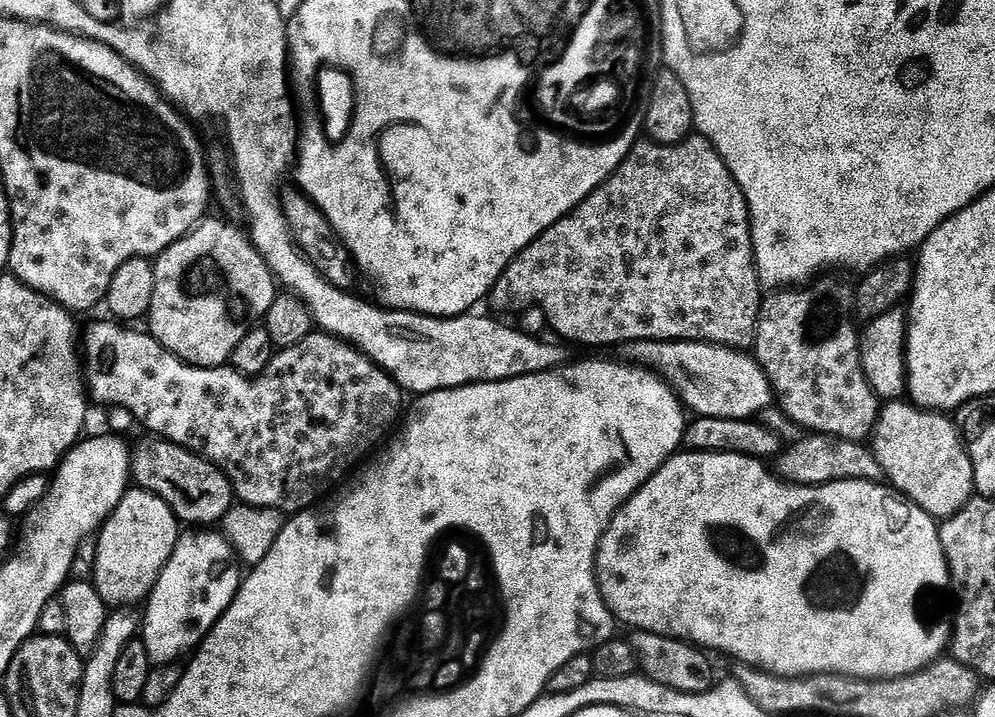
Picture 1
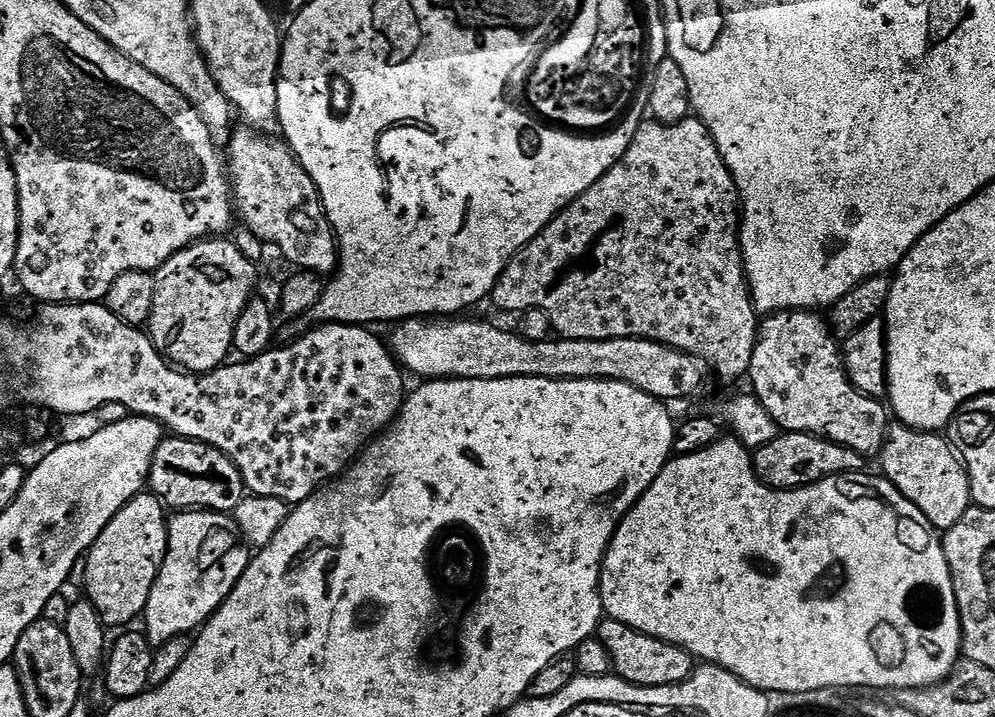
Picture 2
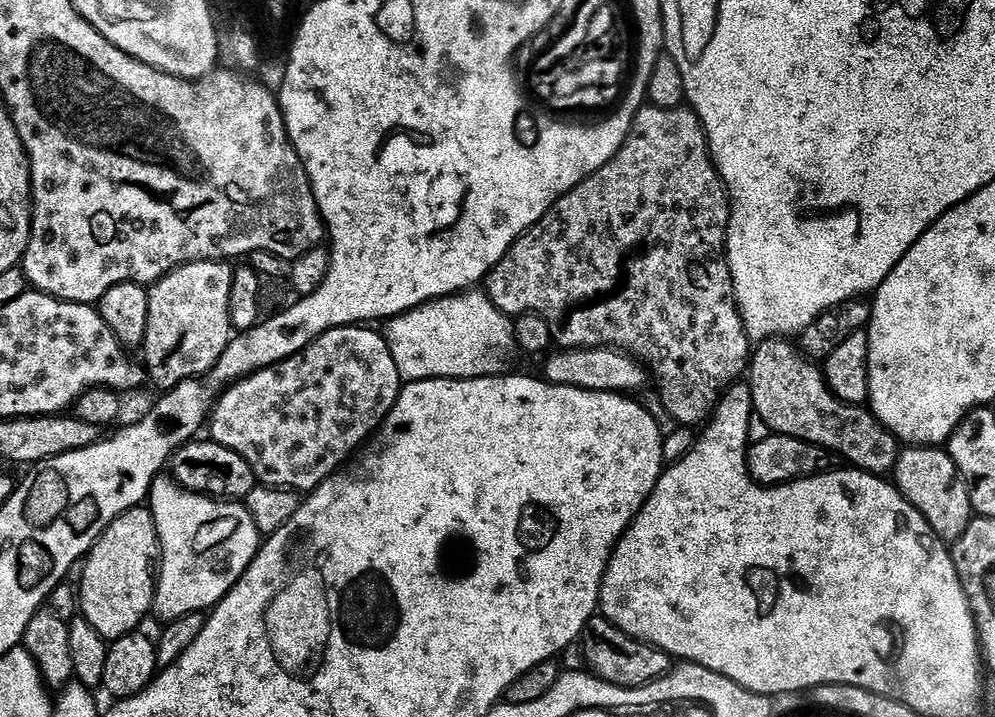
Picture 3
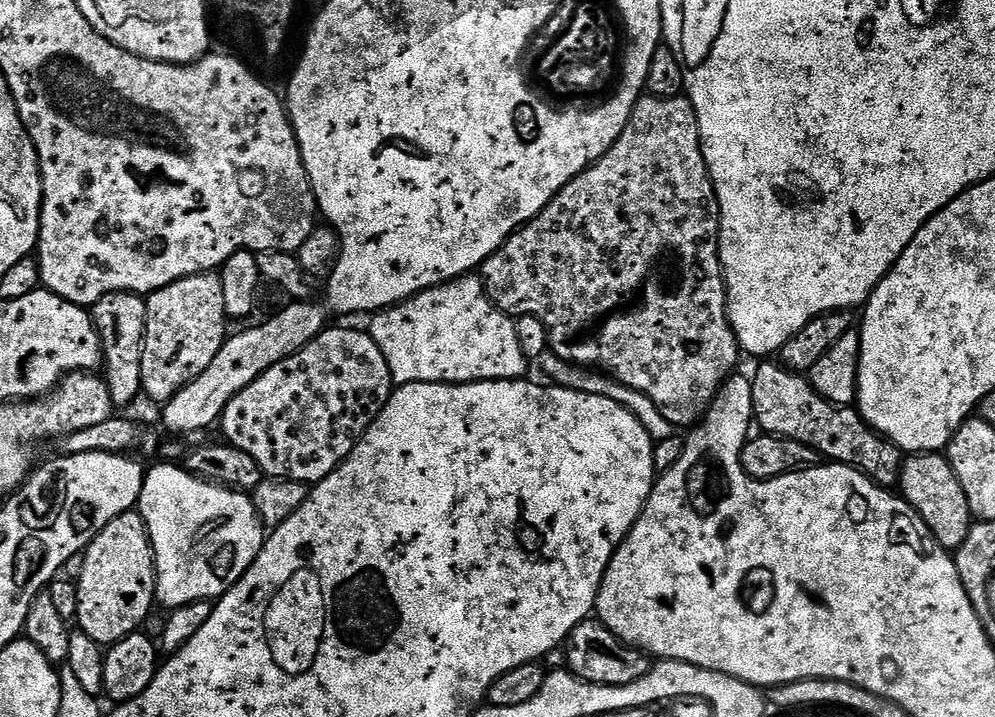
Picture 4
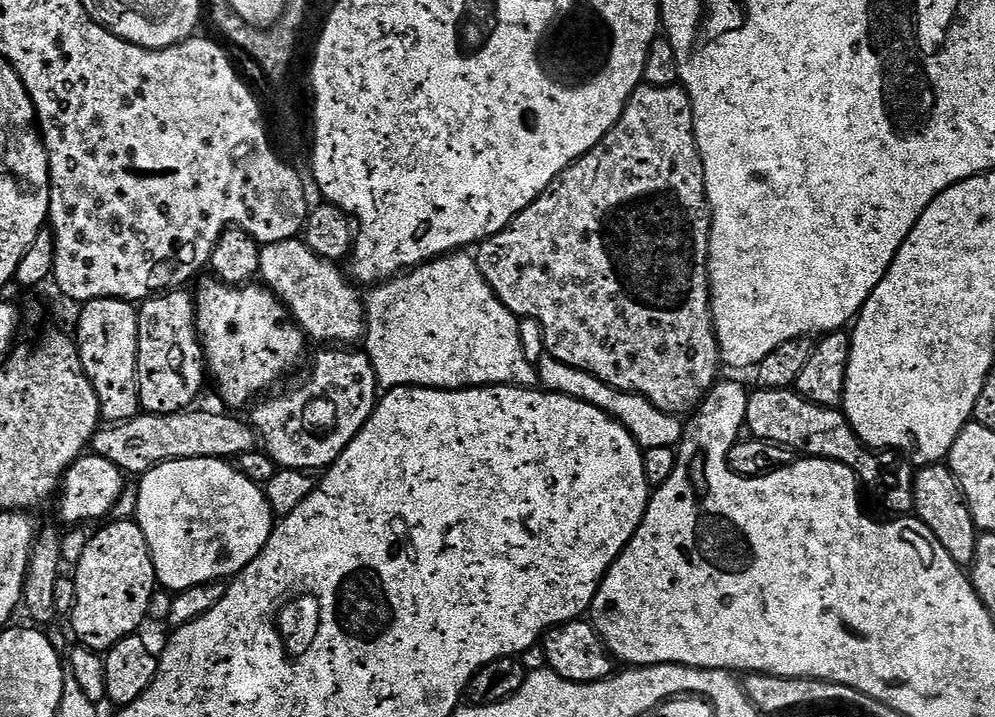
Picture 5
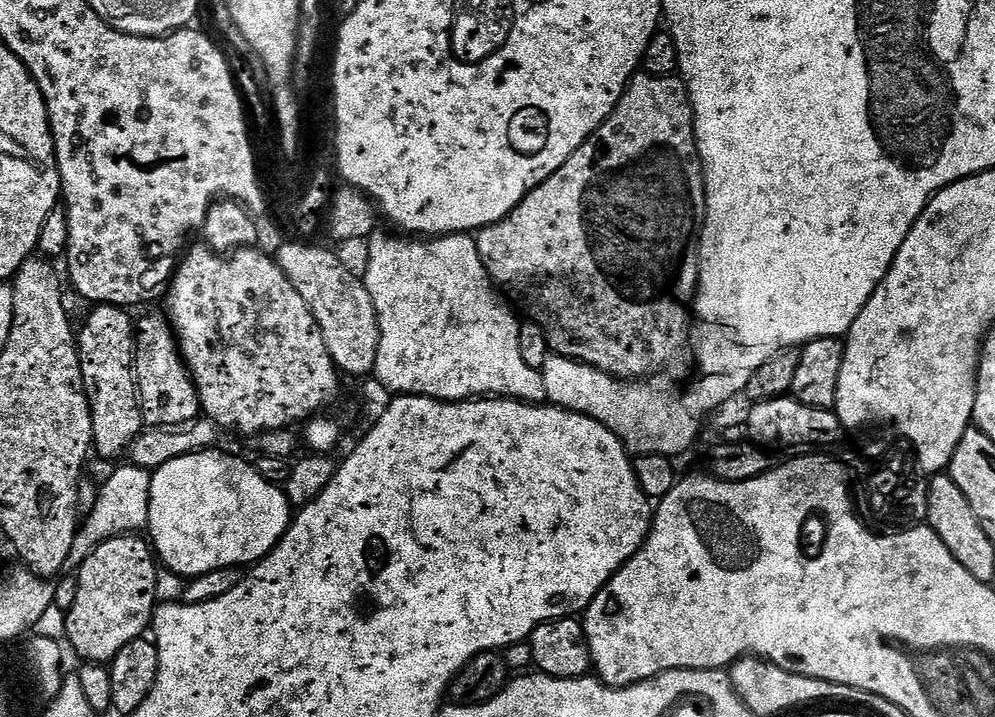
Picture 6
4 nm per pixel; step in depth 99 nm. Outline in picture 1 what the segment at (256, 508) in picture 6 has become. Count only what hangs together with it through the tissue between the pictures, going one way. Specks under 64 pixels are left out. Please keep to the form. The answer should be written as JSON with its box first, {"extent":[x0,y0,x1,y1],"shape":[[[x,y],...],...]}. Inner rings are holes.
{"extent":[142,530,241,666],"shape":[[[188,530],[181,535],[166,566],[160,571],[152,593],[147,598],[148,609],[142,612],[142,639],[153,665],[164,666],[160,664],[168,664],[179,656],[187,657],[189,653],[199,648],[208,631],[216,625],[218,618],[228,609],[230,602],[236,596],[236,589],[240,587],[241,573],[228,572],[228,563],[233,563],[233,560],[232,547],[228,545],[228,539],[219,531]]]}

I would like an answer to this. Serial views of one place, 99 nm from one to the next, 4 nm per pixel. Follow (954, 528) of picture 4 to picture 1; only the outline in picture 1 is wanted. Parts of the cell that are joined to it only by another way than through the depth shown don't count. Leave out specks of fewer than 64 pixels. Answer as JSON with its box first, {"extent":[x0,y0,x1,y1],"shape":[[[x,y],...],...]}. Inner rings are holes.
{"extent":[870,402,976,518],"shape":[[[911,402],[885,403],[877,415],[876,426],[870,433],[870,447],[886,480],[888,476],[887,483],[905,500],[917,504],[933,518],[952,516],[973,499],[976,492],[974,466],[970,462],[970,454],[959,427],[945,413],[917,408]]]}

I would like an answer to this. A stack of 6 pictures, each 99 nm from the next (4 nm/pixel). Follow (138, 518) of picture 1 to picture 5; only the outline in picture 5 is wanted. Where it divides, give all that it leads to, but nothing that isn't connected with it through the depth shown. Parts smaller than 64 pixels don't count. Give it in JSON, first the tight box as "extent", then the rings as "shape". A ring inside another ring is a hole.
{"extent":[70,519,158,650],"shape":[[[113,519],[112,524],[105,523],[92,536],[92,541],[84,548],[80,561],[76,564],[74,579],[76,581],[76,604],[70,613],[72,628],[81,645],[93,650],[107,650],[113,648],[119,640],[139,633],[140,623],[148,620],[148,607],[151,598],[158,591],[156,571],[152,555],[146,542],[146,534],[142,534],[135,519]]]}

